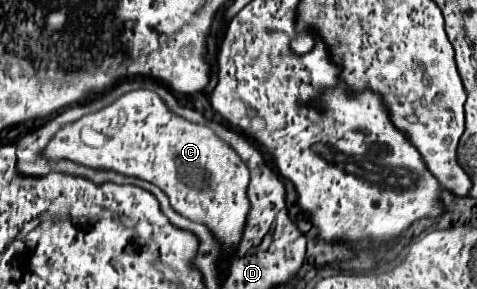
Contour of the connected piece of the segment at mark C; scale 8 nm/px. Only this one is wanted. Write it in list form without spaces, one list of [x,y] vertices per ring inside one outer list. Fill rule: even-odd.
[[[131,78],[127,81],[132,81],[132,79],[138,79],[138,89],[122,95],[112,105],[96,113],[84,115],[82,119],[70,125],[64,125],[56,133],[52,143],[46,147],[46,157],[72,159],[72,161],[78,161],[94,169],[114,169],[118,173],[134,175],[134,177],[140,177],[144,181],[158,185],[170,197],[170,203],[178,213],[182,213],[184,217],[192,221],[200,221],[208,225],[210,231],[214,231],[218,241],[224,245],[226,253],[230,253],[230,249],[236,247],[242,235],[244,219],[248,213],[246,187],[250,181],[250,173],[248,173],[246,163],[236,155],[236,151],[228,143],[218,139],[208,127],[194,125],[190,121],[184,121],[172,115],[166,109],[164,101],[153,90],[154,85],[161,84],[147,78]]]

